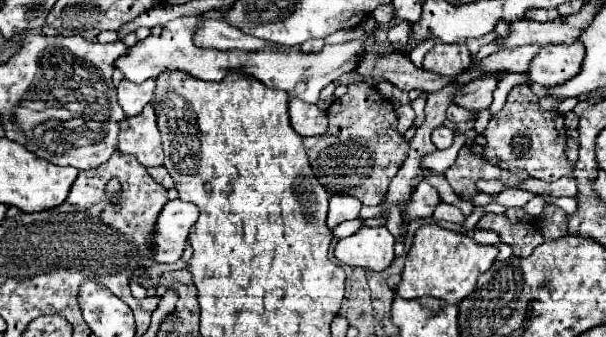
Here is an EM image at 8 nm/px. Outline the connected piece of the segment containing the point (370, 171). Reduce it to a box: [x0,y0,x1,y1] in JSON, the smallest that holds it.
[304,82,408,206]

